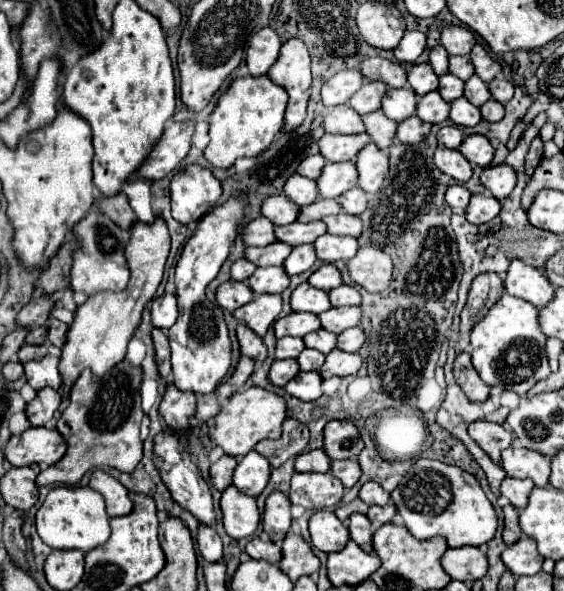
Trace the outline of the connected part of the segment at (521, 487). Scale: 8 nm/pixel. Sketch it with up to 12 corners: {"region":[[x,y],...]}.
{"region":[[506,477],[500,493],[524,511],[534,483],[530,479]]}

